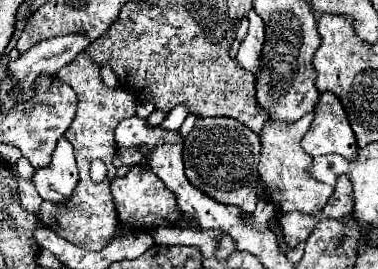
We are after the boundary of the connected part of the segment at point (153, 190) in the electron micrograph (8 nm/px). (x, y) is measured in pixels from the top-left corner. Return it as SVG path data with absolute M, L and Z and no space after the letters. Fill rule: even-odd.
M131 169L125 177L115 177L111 181L111 193L119 221L123 223L133 221L137 223L137 227L153 229L163 225L175 225L175 219L179 219L179 211L175 211L175 195L171 195L163 181L151 171Z

